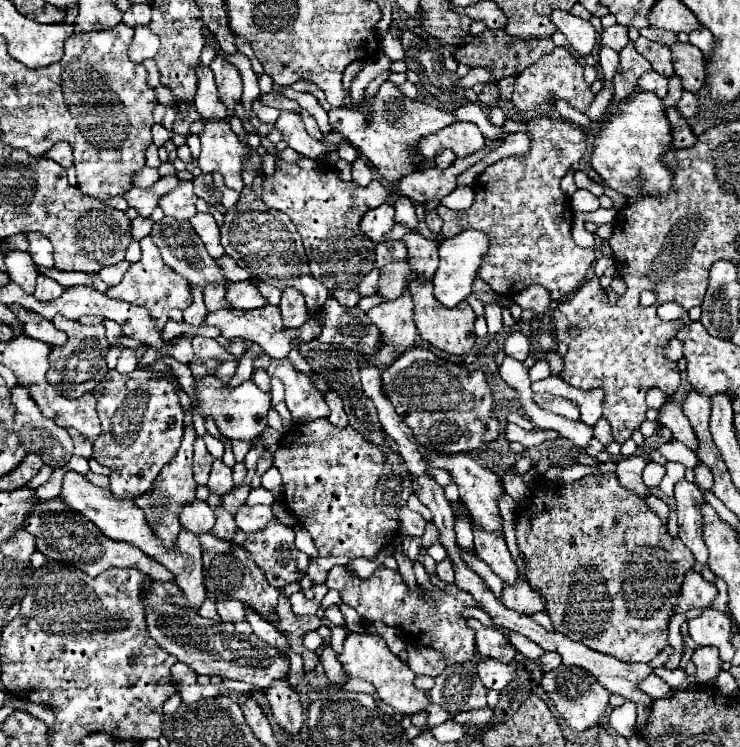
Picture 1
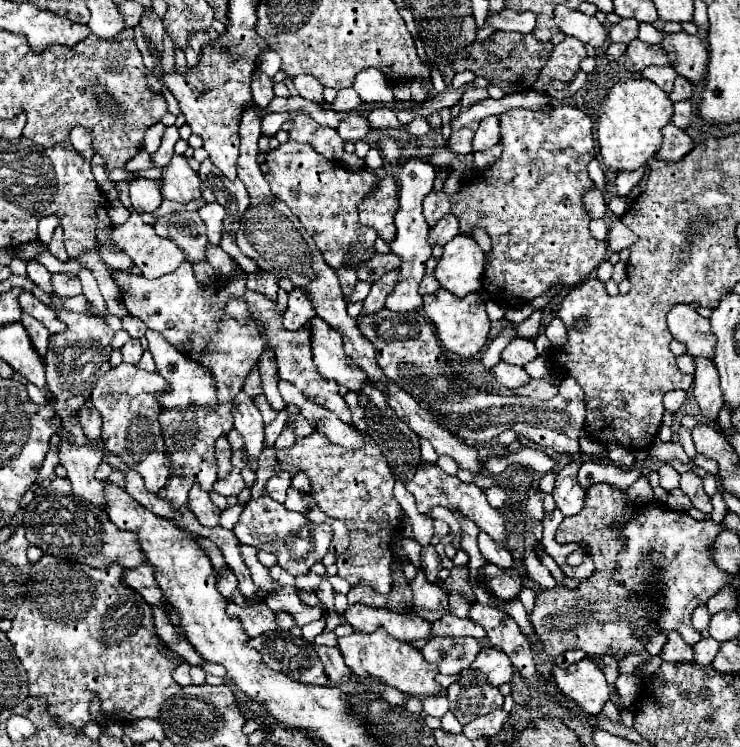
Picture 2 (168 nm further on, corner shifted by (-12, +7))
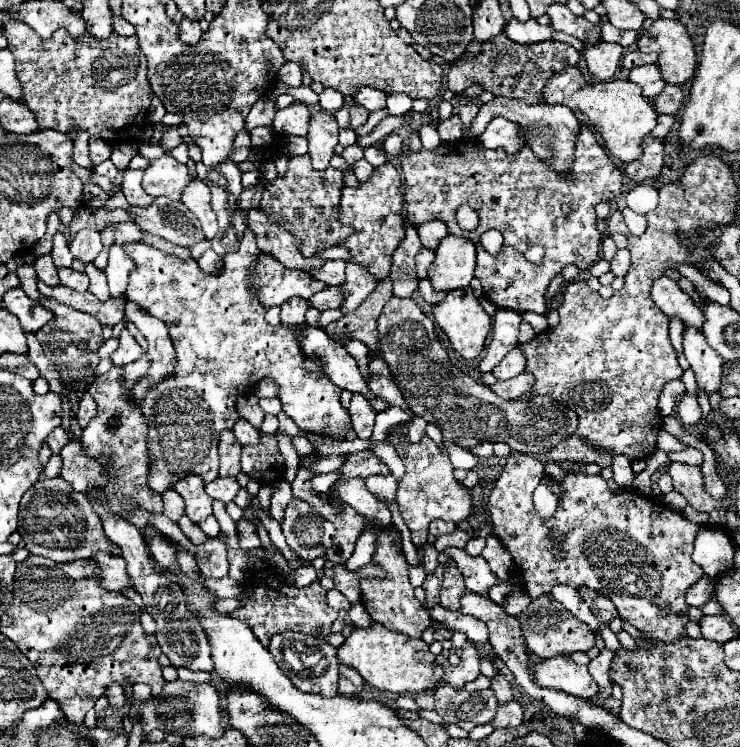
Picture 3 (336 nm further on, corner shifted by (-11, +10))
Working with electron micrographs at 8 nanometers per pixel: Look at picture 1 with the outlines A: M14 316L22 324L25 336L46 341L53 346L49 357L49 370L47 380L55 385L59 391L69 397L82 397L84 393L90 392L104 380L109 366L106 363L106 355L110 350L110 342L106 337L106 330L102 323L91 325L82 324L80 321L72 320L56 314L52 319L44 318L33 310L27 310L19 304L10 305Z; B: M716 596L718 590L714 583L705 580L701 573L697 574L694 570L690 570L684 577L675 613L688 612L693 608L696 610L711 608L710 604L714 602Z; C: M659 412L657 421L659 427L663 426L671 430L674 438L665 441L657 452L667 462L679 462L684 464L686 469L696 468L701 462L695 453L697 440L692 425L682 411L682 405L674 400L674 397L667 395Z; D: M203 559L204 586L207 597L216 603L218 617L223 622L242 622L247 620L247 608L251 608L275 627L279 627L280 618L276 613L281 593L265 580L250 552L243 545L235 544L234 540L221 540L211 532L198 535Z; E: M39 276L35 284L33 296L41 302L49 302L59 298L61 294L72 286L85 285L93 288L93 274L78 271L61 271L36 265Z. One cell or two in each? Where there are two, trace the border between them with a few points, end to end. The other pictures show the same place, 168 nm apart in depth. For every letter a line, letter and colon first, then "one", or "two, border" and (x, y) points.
A: two, border (51, 319), (53, 325), (67, 336), (63, 344), (53, 347)
B: one
C: two, border (672, 439), (681, 441), (694, 451)
D: two, border (214, 600), (218, 598), (235, 598), (247, 607)
E: two, border (39, 274), (43, 273), (51, 277), (64, 289)

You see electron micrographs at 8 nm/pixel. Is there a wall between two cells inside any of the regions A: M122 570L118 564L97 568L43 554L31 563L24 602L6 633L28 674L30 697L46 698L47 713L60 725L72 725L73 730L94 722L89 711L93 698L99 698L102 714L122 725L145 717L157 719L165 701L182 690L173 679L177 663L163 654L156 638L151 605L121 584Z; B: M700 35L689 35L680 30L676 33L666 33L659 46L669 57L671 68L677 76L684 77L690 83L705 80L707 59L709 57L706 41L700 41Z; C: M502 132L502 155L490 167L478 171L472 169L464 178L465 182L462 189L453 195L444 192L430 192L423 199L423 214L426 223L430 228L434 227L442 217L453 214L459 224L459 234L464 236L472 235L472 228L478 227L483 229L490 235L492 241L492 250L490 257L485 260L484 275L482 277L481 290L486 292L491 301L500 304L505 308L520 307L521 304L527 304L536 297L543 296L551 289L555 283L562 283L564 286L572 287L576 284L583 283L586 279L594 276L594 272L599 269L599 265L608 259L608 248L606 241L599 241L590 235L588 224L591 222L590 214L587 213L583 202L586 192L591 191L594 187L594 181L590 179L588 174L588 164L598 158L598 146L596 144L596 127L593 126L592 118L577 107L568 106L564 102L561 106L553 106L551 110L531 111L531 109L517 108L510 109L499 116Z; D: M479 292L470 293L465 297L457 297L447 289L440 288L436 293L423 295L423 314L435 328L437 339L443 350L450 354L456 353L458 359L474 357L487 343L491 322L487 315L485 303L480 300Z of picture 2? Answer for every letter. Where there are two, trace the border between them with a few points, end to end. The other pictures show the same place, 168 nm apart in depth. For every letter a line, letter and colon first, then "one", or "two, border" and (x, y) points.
A: one
B: one
C: one
D: one

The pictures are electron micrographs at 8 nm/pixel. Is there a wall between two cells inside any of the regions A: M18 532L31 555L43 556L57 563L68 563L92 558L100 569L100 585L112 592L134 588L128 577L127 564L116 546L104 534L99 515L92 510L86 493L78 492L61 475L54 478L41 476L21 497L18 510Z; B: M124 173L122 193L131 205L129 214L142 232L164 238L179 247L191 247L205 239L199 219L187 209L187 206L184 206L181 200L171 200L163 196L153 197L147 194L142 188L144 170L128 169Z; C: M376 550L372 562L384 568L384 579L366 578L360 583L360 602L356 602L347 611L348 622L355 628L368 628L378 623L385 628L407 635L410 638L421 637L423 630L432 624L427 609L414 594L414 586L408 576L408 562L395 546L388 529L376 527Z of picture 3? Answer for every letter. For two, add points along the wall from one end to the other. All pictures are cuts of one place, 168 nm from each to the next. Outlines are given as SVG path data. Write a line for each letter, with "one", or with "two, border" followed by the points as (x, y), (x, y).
A: two, border (116, 556), (110, 553), (98, 552), (93, 553), (89, 557)
B: two, border (155, 197), (146, 206), (139, 207), (133, 205), (131, 207)
C: two, border (360, 600), (366, 611), (374, 622)

